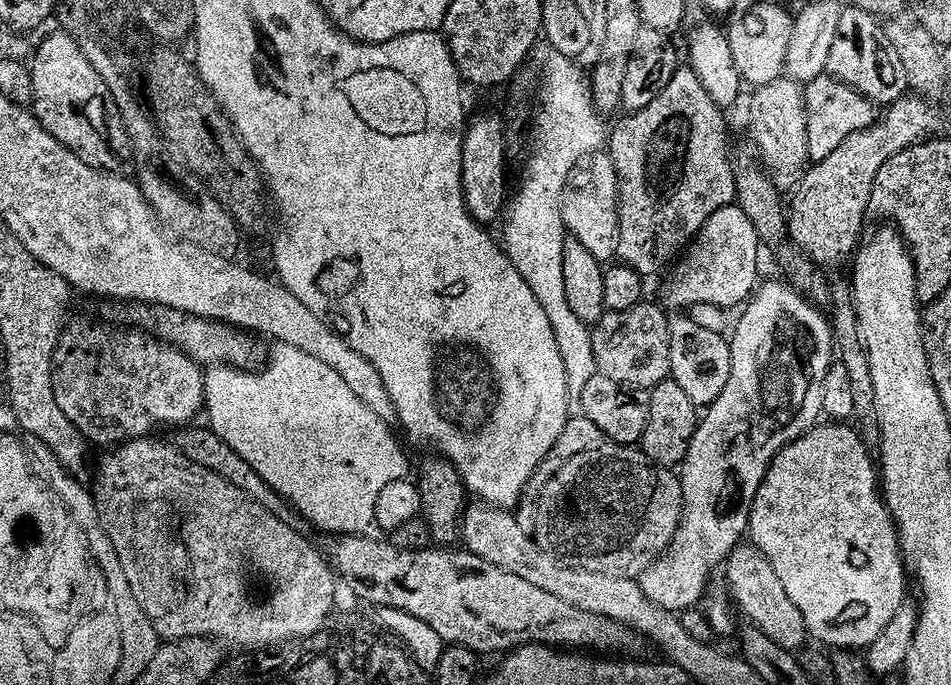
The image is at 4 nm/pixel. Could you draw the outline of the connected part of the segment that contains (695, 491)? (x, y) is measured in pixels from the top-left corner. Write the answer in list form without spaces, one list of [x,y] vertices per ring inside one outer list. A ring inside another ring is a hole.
[[[739,364],[729,371],[728,383],[715,399],[716,402],[711,406],[708,417],[706,415],[699,421],[699,427],[693,434],[692,444],[689,446],[688,456],[682,463],[682,471],[684,470],[684,478],[682,477],[682,485],[684,491],[683,519],[680,521],[680,527],[676,532],[673,542],[655,561],[654,567],[651,569],[650,576],[656,579],[655,599],[659,601],[665,608],[671,610],[681,610],[680,608],[692,608],[704,596],[704,591],[708,588],[708,583],[712,580],[712,575],[716,572],[716,567],[723,565],[728,557],[742,541],[749,535],[748,523],[752,517],[752,507],[756,501],[756,495],[760,487],[764,485],[764,478],[768,475],[768,469],[772,467],[772,461],[776,459],[779,452],[783,452],[787,444],[792,443],[799,437],[802,427],[796,423],[796,416],[803,408],[808,392],[814,381],[823,381],[830,369],[829,364]]]

